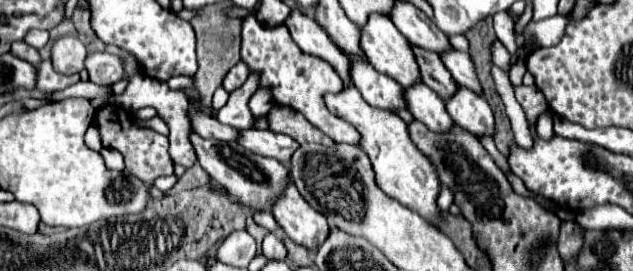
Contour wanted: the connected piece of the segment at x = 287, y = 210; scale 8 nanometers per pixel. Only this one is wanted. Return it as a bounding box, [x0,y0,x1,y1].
[273,184,329,252]

